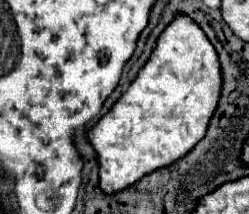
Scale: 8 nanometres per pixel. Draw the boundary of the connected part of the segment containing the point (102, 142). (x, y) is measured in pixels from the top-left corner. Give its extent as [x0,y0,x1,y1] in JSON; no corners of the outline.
[88,16,222,192]

